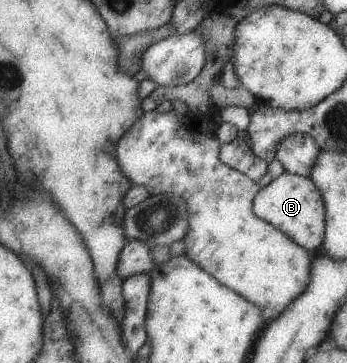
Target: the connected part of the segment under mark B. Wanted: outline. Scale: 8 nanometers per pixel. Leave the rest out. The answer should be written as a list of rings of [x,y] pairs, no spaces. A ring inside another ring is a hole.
[[[281,173],[277,179],[272,179],[268,185],[257,191],[252,211],[259,219],[285,233],[291,241],[295,241],[299,247],[303,247],[311,254],[322,244],[325,231],[325,205],[317,187],[308,177]]]

